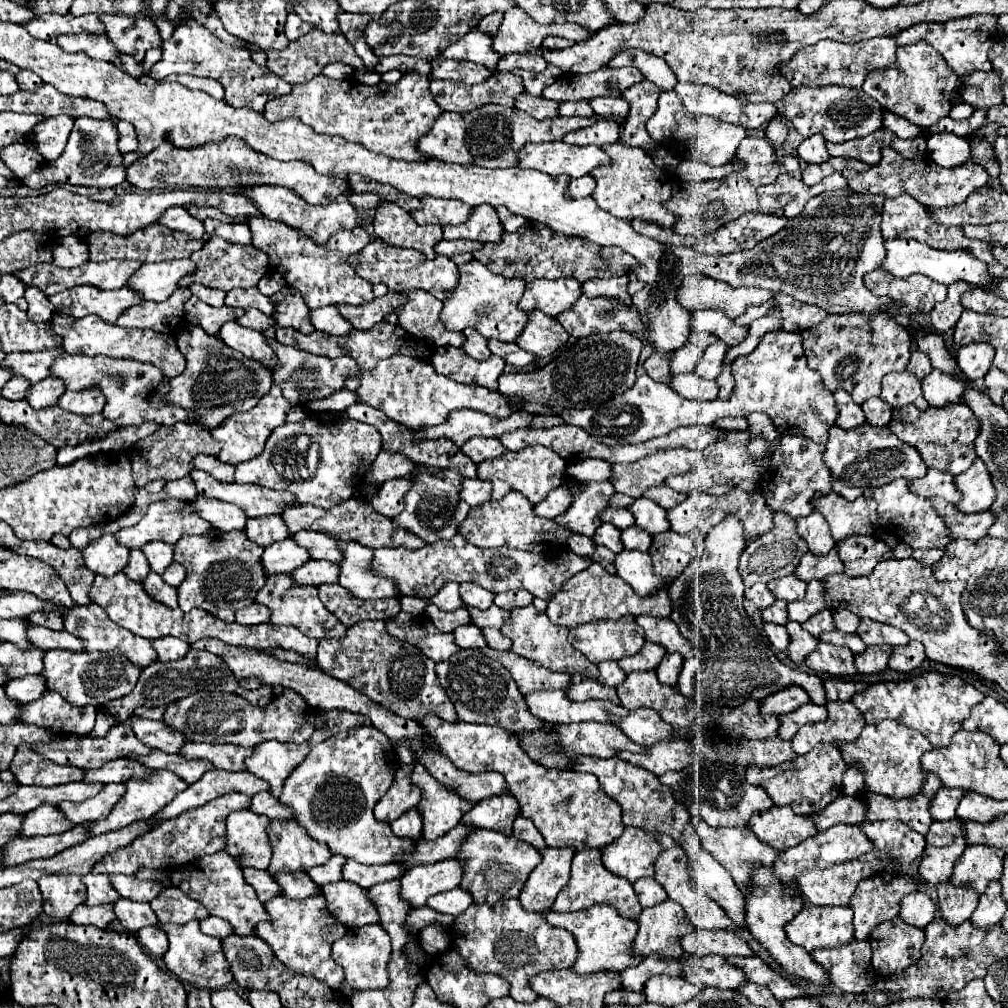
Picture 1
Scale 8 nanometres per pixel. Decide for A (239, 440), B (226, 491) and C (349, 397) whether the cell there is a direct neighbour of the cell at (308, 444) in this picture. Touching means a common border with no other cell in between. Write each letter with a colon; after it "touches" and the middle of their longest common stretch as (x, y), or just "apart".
A: touches (262, 449)
B: touches (268, 488)
C: touches (327, 411)

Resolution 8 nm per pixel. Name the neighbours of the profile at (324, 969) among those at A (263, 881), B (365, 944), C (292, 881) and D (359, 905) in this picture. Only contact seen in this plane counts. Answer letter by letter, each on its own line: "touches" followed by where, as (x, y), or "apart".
A: touches (272, 897)
B: touches (337, 962)
C: touches (298, 898)
D: touches (330, 912)

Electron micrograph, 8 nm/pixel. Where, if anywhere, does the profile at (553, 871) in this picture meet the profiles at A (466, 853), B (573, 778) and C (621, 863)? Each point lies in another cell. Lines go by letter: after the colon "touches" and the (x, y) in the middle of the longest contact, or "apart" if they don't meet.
A: touches (530, 873)
B: touches (561, 847)
C: apart

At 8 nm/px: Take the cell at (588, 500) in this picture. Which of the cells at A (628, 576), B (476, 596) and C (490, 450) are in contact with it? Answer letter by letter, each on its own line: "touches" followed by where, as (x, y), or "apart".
A: apart
B: apart
C: apart

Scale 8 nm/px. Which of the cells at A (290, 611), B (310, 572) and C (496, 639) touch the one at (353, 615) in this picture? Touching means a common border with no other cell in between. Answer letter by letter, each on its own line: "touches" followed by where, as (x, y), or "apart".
A: touches (329, 610)
B: touches (327, 583)
C: apart

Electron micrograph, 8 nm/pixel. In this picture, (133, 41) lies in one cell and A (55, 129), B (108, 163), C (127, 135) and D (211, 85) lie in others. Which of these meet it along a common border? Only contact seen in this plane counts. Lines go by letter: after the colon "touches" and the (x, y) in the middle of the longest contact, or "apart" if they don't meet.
A: apart
B: apart
C: apart
D: apart

